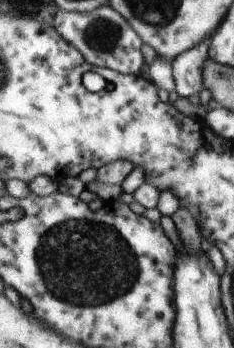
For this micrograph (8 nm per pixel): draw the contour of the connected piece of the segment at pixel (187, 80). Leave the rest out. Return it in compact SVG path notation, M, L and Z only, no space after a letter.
M205 37L195 47L185 50L171 61L173 90L179 97L187 98L203 89L202 67L207 59L210 38Z

